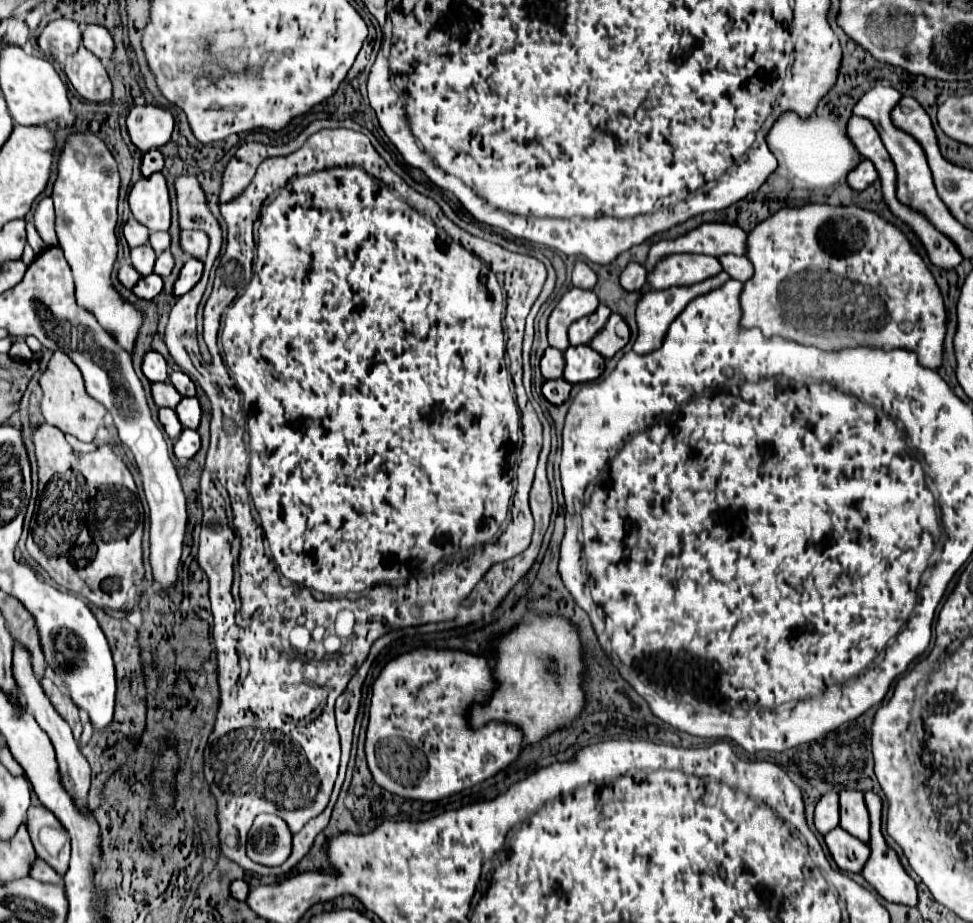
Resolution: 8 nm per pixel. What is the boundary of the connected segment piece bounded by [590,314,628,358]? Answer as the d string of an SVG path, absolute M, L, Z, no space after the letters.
M612 314L612 316L608 318L604 330L598 332L598 334L594 336L594 340L590 342L590 346L592 346L602 358L612 358L618 350L622 350L622 348L628 344L626 338L620 338L620 336L616 334L616 324L618 324L620 320L622 320L622 316Z

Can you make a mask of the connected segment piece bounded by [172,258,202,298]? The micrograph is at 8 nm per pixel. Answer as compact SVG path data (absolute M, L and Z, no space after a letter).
M188 258L188 262L184 264L184 268L182 268L182 272L174 284L172 294L176 298L184 296L186 292L190 292L198 284L200 276L202 276L202 262L194 262L194 258Z

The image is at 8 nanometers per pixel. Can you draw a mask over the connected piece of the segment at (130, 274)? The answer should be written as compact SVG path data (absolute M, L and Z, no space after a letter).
M124 264L120 270L118 270L118 280L120 280L120 284L122 286L126 286L126 288L132 288L138 280L140 280L140 274L132 268L132 266L128 266L128 264Z

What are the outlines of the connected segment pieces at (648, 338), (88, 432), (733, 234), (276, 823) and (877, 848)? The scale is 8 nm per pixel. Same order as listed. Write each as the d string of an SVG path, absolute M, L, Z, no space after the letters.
M726 272L714 276L714 278L708 278L708 282L700 282L700 284L694 284L694 286L682 286L682 288L670 288L670 290L662 290L662 292L646 292L642 296L642 300L638 302L638 308L636 308L636 322L638 322L638 338L634 342L634 352L636 354L648 354L648 352L654 352L662 346L662 340L668 332L668 326L674 322L674 318L688 306L690 300L694 300L696 296L702 296L702 294L708 294L710 290L716 290L720 288L726 280L730 280L730 276Z
M54 352L48 368L44 370L44 374L40 376L40 386L42 386L42 400L40 400L40 408L42 408L42 416L48 424L60 428L64 434L72 434L82 442L92 442L98 426L102 424L102 418L106 414L106 408L98 402L94 402L86 390L84 390L84 382L82 382L82 374L78 370L78 366L74 366L74 362L64 354L64 352Z
M702 224L688 234L676 240L660 240L660 244L652 244L646 270L654 270L656 262L672 256L672 254L708 254L708 256L724 256L724 254L746 254L746 232L732 224Z
M260 814L246 840L246 854L262 866L278 866L286 862L292 848L292 834L288 826L274 814Z
M866 792L866 806L870 812L870 858L862 870L862 876L866 878L866 882L886 900L886 902L894 902L894 904L904 904L904 906L916 906L918 904L918 892L916 892L916 882L910 878L910 874L902 868L898 854L886 844L880 824L882 824L882 798L874 792Z

